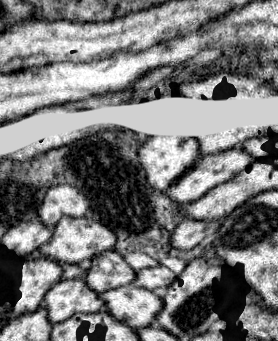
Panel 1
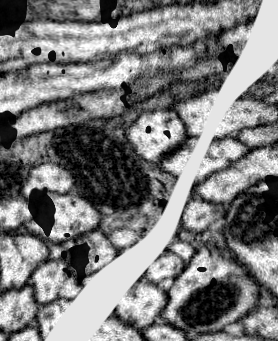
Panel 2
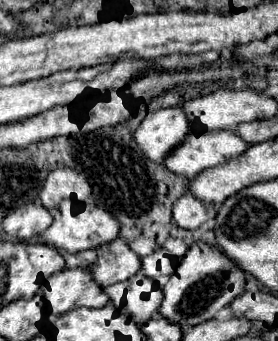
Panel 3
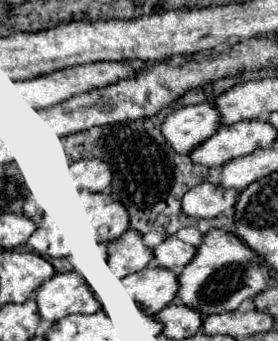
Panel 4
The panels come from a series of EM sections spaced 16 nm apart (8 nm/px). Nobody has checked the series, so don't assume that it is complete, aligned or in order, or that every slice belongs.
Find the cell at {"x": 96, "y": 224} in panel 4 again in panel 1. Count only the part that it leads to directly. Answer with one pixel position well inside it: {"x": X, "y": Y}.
{"x": 75, "y": 240}

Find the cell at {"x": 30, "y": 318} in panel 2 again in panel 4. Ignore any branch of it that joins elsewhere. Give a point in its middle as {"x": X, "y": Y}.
{"x": 15, "y": 324}

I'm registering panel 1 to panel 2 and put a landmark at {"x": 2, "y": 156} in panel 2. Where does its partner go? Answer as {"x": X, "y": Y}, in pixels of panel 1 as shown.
{"x": 20, "y": 176}

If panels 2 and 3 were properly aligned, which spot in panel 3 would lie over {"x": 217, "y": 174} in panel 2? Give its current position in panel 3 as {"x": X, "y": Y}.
{"x": 209, "y": 171}

